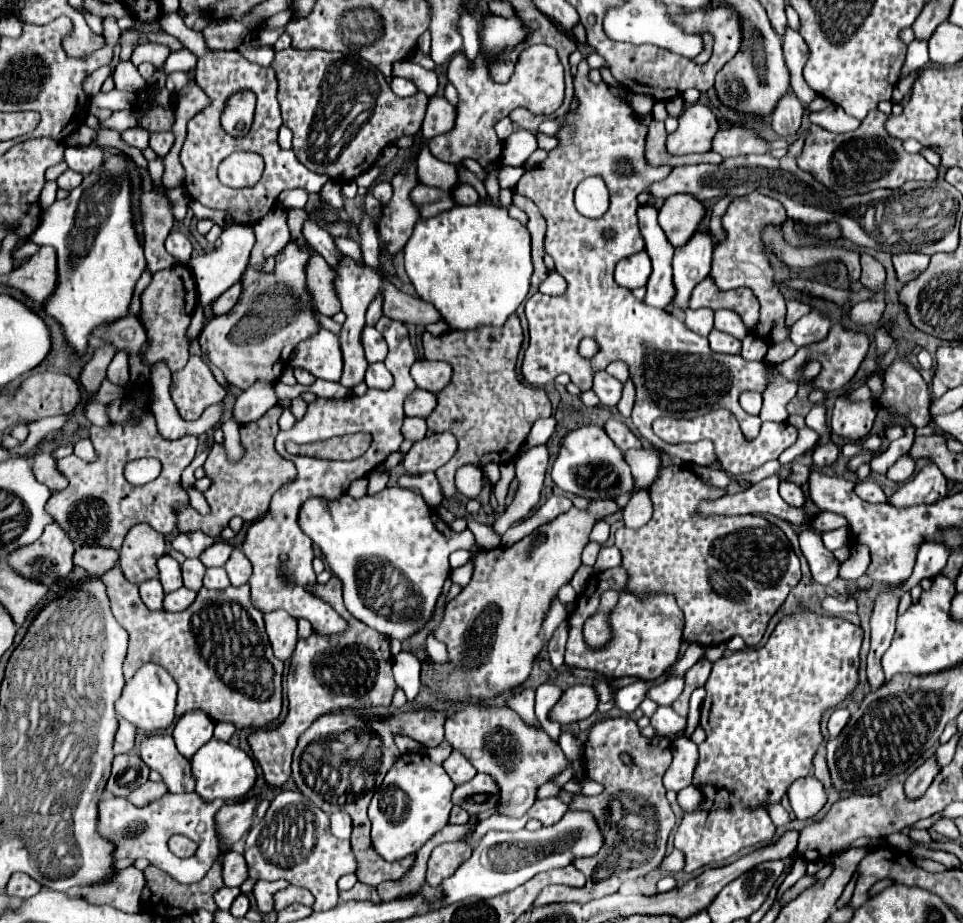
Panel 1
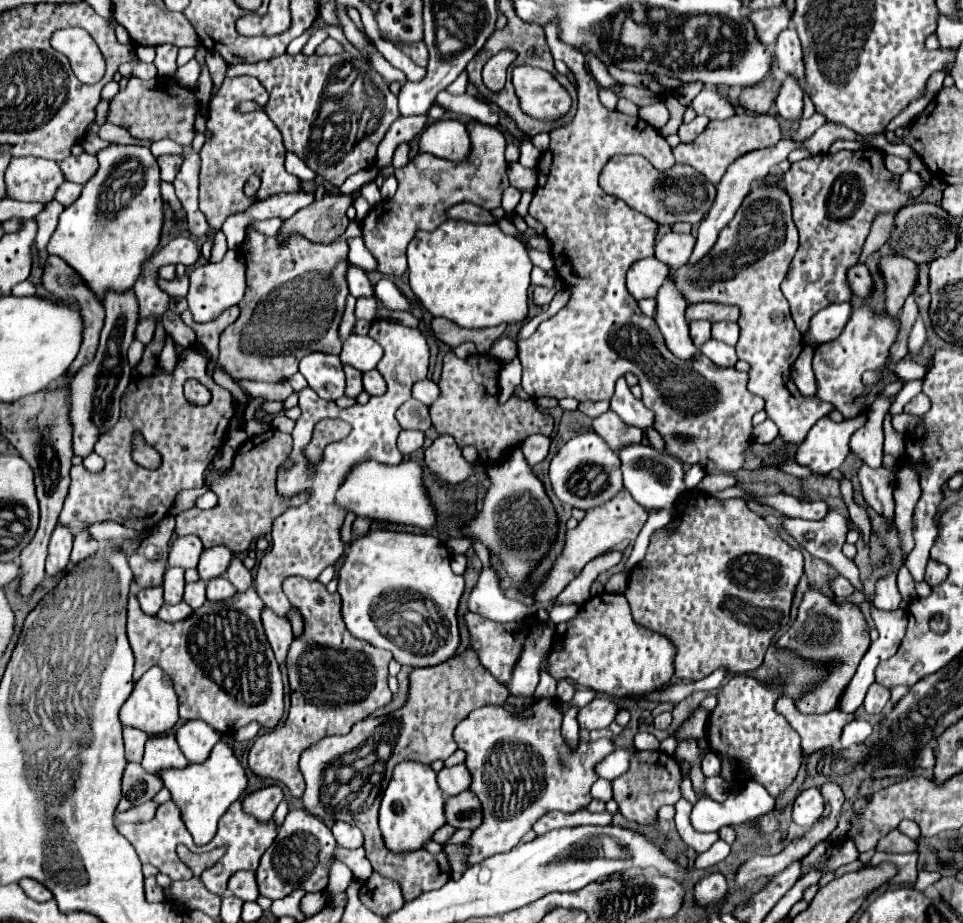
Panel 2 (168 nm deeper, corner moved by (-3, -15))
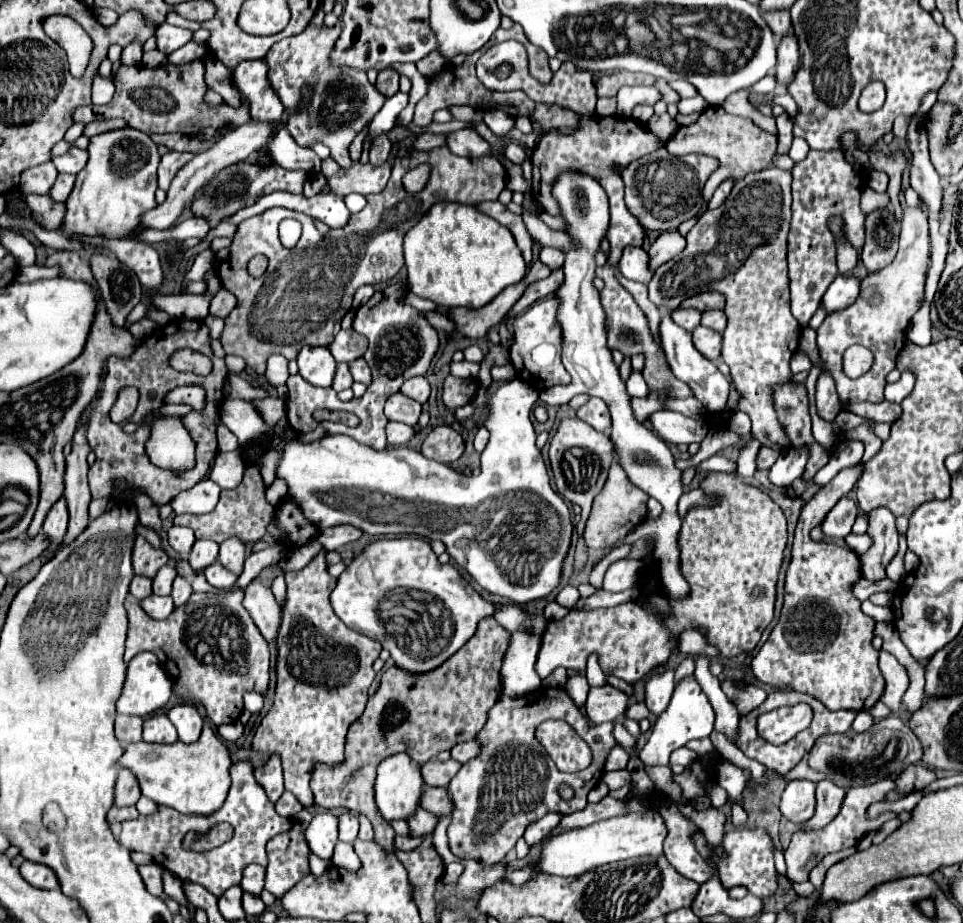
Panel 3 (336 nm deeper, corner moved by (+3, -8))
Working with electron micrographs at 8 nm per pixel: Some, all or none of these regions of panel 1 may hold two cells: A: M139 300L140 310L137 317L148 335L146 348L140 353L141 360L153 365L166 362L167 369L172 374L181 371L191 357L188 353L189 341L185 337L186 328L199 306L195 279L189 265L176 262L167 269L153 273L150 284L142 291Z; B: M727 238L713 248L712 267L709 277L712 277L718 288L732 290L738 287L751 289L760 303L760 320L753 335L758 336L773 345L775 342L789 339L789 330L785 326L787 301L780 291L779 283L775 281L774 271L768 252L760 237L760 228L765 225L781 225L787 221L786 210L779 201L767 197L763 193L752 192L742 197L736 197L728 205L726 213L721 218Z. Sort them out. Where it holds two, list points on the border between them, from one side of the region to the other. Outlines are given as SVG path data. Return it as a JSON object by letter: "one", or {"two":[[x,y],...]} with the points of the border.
{"A":"one","B":"one"}

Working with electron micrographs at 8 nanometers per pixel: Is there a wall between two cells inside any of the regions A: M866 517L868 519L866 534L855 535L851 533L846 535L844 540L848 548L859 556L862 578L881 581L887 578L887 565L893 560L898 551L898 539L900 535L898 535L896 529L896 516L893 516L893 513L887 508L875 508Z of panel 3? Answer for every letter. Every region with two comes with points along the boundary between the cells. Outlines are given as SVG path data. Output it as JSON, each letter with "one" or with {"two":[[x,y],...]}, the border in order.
{"A":{"two":[[866,533],[871,543],[863,554],[859,556]]}}

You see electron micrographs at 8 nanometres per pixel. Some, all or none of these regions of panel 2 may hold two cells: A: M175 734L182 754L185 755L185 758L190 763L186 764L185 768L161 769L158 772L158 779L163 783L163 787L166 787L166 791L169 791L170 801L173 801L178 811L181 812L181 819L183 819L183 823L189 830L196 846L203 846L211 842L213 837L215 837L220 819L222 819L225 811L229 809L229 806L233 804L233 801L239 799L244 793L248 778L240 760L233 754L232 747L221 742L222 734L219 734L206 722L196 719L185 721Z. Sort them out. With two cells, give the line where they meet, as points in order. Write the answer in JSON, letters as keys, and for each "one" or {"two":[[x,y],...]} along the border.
{"A":{"two":[[219,740],[204,760],[189,763]]}}

